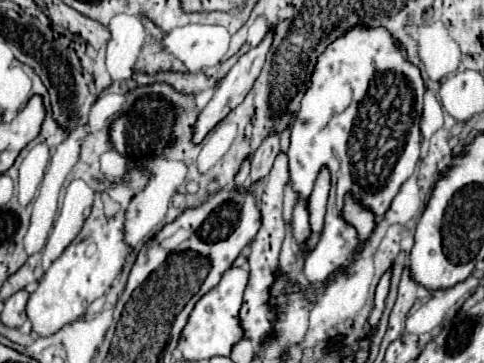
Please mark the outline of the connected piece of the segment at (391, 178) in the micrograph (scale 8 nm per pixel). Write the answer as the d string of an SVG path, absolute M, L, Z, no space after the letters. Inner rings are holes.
M354 25L324 53L316 57L310 85L304 91L300 111L290 137L290 181L298 193L292 227L298 245L310 235L306 201L318 171L326 165L332 173L332 193L326 209L326 223L318 245L304 257L304 275L310 285L324 283L340 267L354 263L358 235L342 219L346 191L352 191L360 203L366 203L376 215L376 223L390 207L400 185L416 171L420 161L420 117L424 99L424 81L420 69L412 65L394 37L384 27Z

